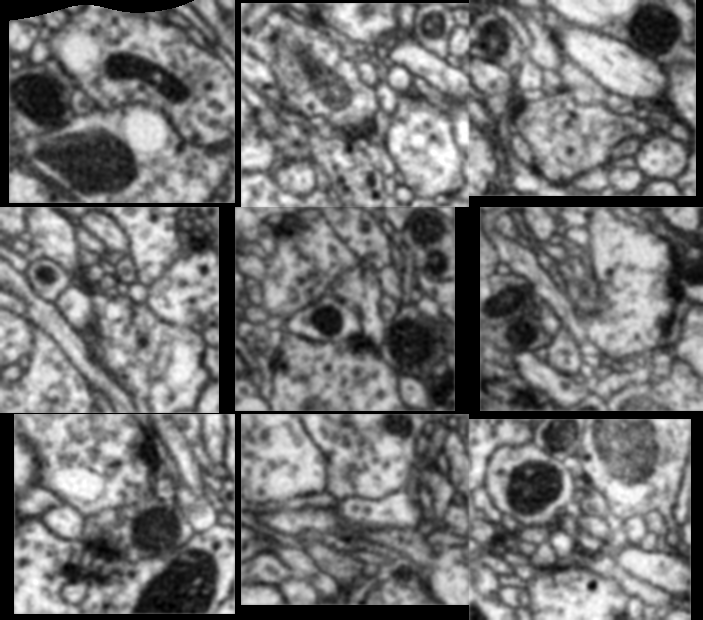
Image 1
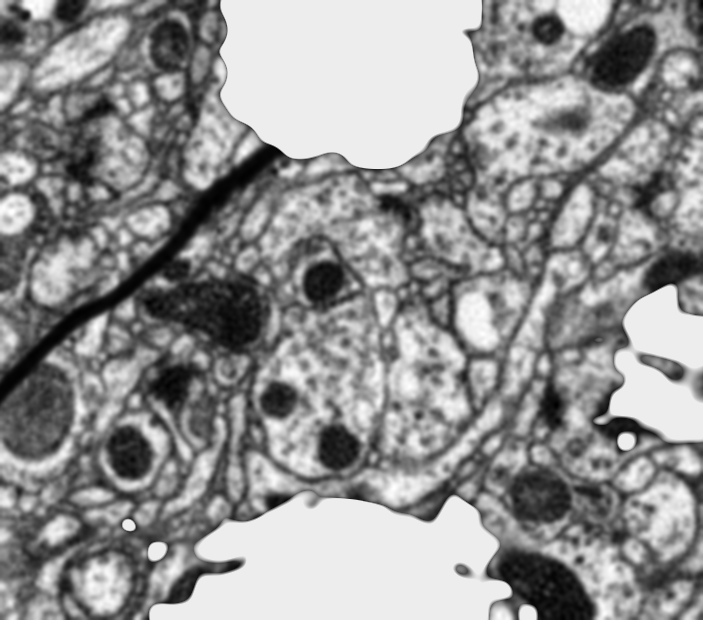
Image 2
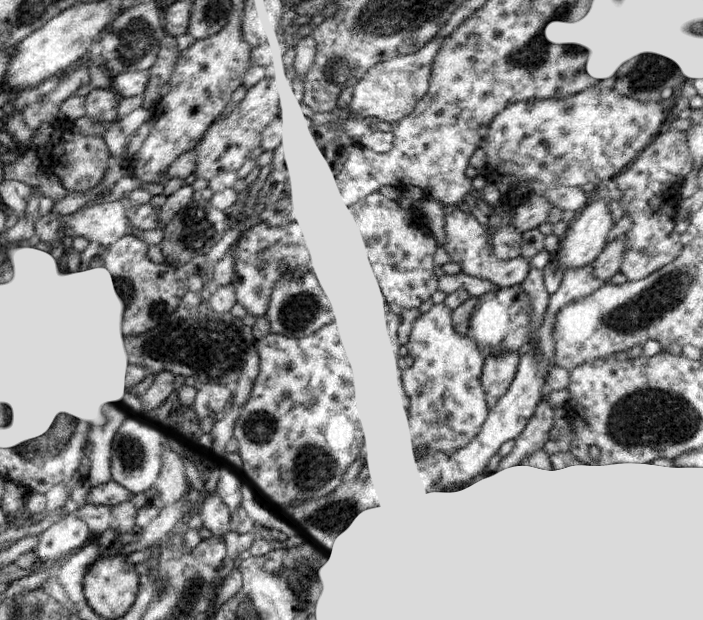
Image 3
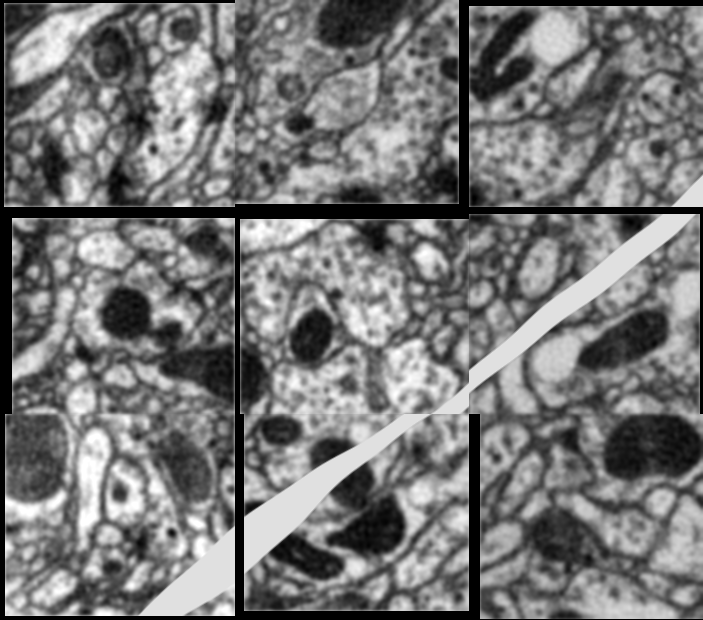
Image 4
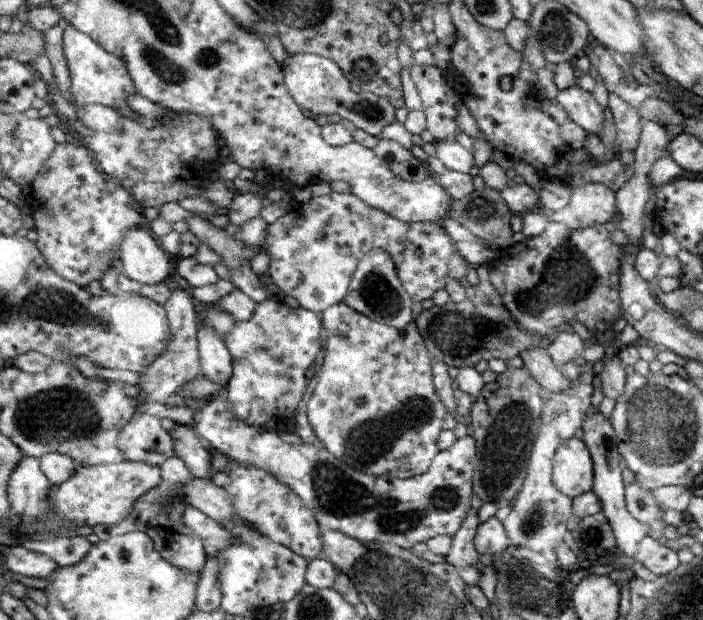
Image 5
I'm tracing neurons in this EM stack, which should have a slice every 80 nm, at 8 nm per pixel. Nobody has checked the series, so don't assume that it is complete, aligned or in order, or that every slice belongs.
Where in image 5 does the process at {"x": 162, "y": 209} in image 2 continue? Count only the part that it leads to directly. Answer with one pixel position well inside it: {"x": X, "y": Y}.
{"x": 592, "y": 205}

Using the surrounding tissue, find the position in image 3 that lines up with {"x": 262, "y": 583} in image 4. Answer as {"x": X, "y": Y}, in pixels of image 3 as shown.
{"x": 235, "y": 527}

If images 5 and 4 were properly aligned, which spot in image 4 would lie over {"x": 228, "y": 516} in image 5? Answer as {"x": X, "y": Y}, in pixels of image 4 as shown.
{"x": 490, "y": 553}

